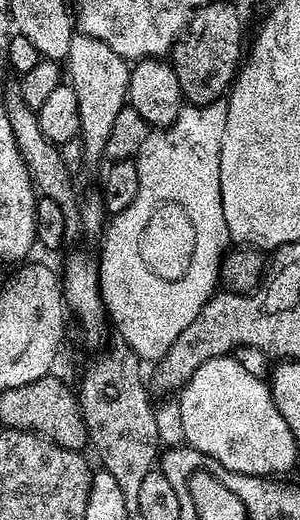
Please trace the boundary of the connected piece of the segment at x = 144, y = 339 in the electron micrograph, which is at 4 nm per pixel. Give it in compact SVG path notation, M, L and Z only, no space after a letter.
M225 99L217 100L211 104L192 104L184 106L178 111L178 117L168 125L167 128L151 131L150 137L140 146L138 155L134 160L136 166L136 178L138 179L138 189L136 198L132 198L132 206L120 214L116 214L105 225L102 240L102 260L97 261L98 265L98 285L102 291L102 302L104 305L105 315L112 323L118 327L121 343L128 345L132 351L137 354L139 361L157 362L162 359L168 346L184 334L185 328L196 319L196 314L205 306L210 297L215 295L219 287L218 267L222 265L224 249L231 243L228 234L228 226L224 222L224 206L220 198L220 142L224 138L224 122L226 121L226 101Z

